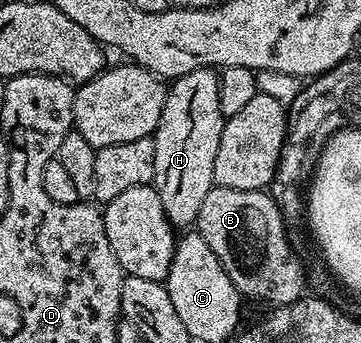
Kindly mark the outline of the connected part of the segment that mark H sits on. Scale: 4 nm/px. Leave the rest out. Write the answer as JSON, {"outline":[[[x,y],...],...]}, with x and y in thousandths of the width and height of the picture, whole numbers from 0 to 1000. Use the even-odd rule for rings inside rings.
{"outline":[[[546,198],[540,207],[521,210],[518,219],[488,227],[460,268],[452,327],[421,397],[429,417],[424,542],[443,569],[443,589],[452,592],[452,609],[468,644],[496,668],[512,656],[532,659],[543,647],[551,606],[593,548],[596,455],[607,434],[607,405],[623,356],[607,306],[604,230],[604,210],[593,198]]]}

